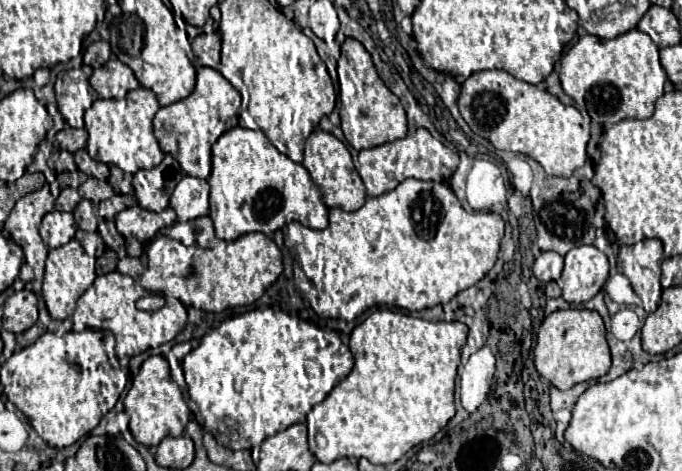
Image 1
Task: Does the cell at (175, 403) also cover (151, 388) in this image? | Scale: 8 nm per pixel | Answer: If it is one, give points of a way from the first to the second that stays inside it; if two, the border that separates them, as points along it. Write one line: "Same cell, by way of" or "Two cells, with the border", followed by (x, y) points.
Same cell, by way of (152, 400)

